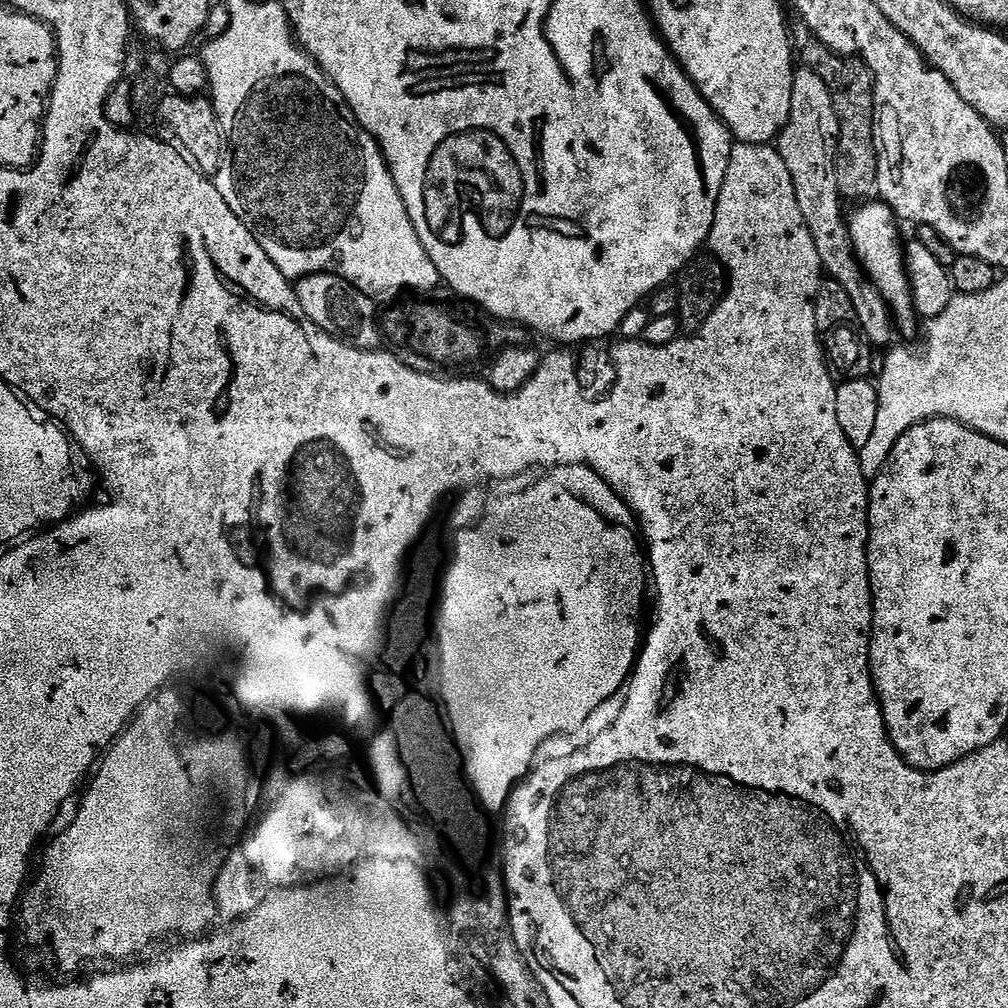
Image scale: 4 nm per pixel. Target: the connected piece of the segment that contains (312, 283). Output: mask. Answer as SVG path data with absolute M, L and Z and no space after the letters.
M319 272L313 276L303 276L295 281L296 303L306 318L322 329L348 344L352 348L361 348L367 352L375 352L382 344L382 328L376 316L377 301L362 290L346 282L341 276L331 276Z

